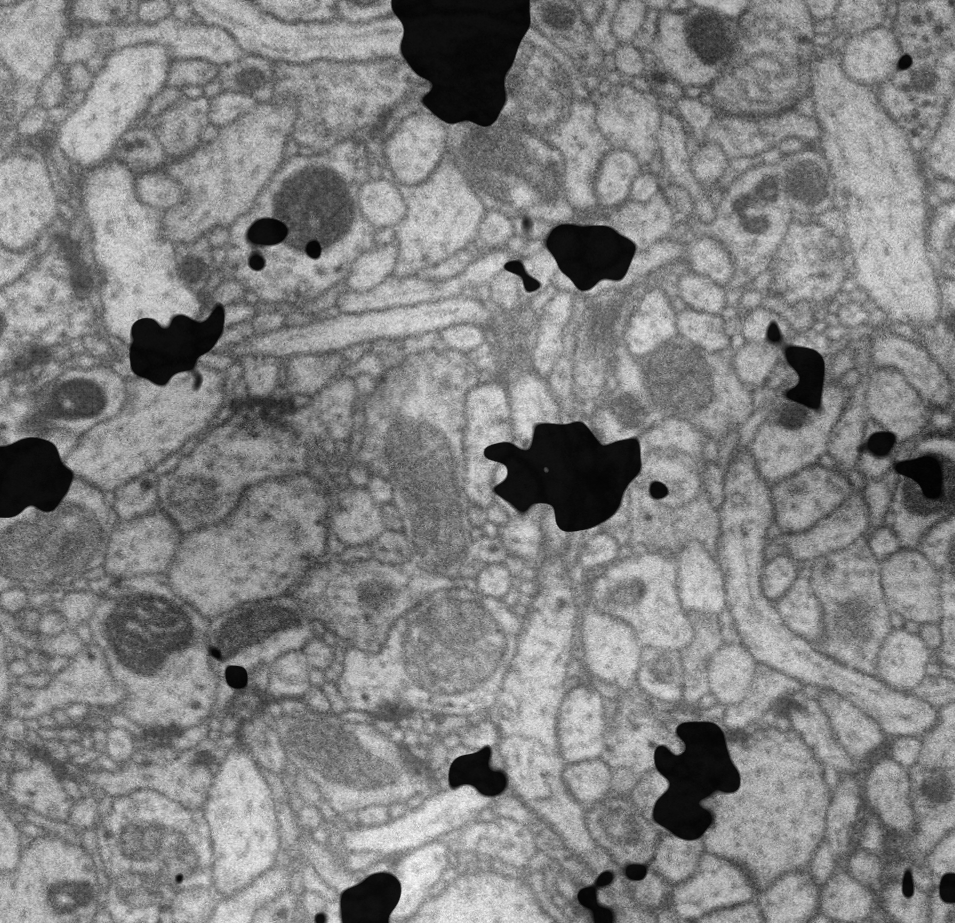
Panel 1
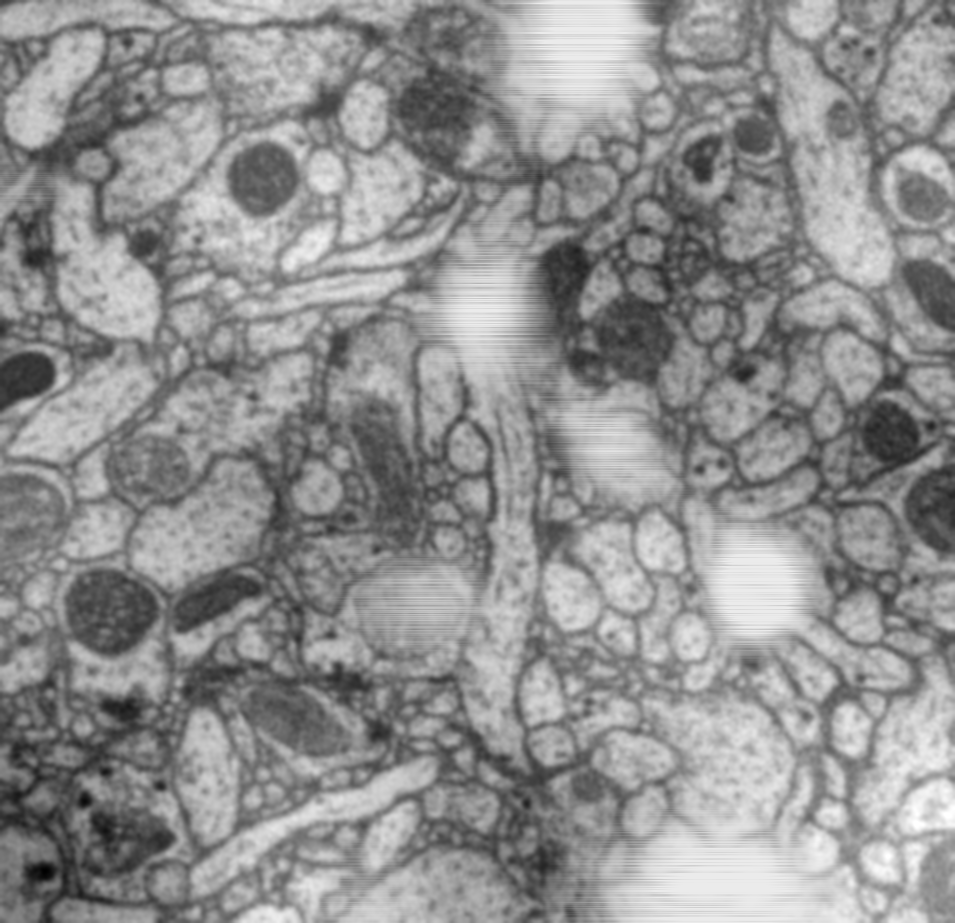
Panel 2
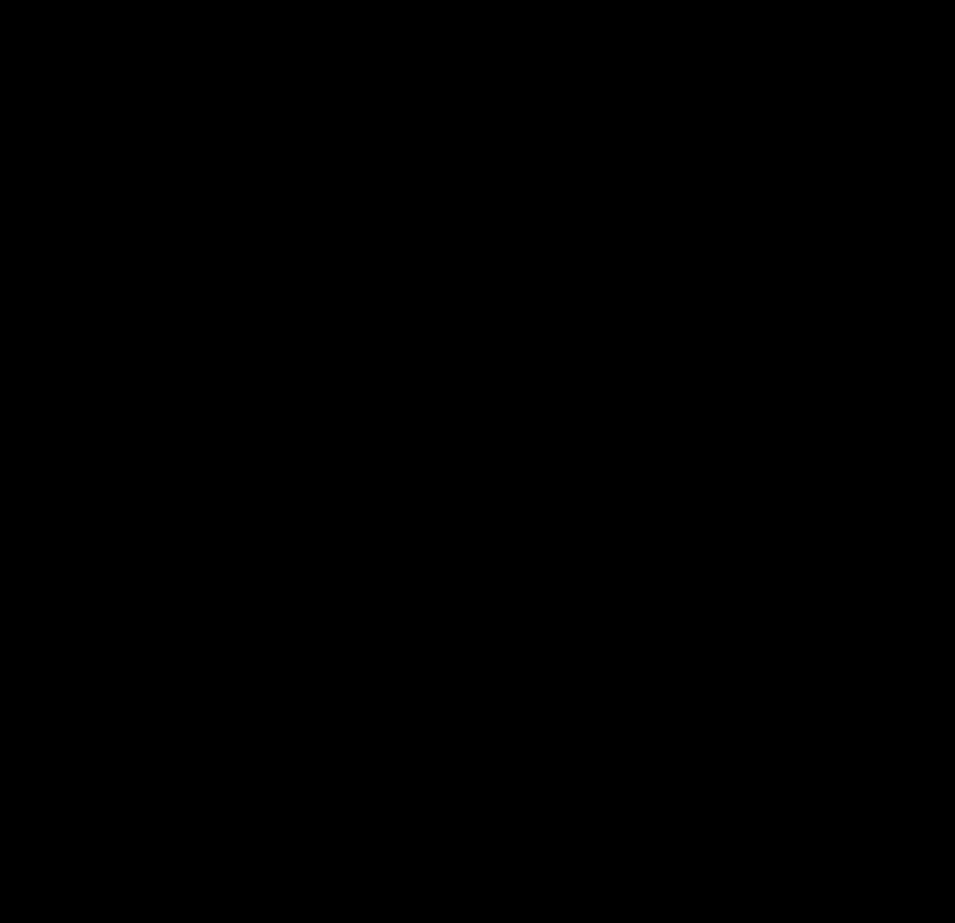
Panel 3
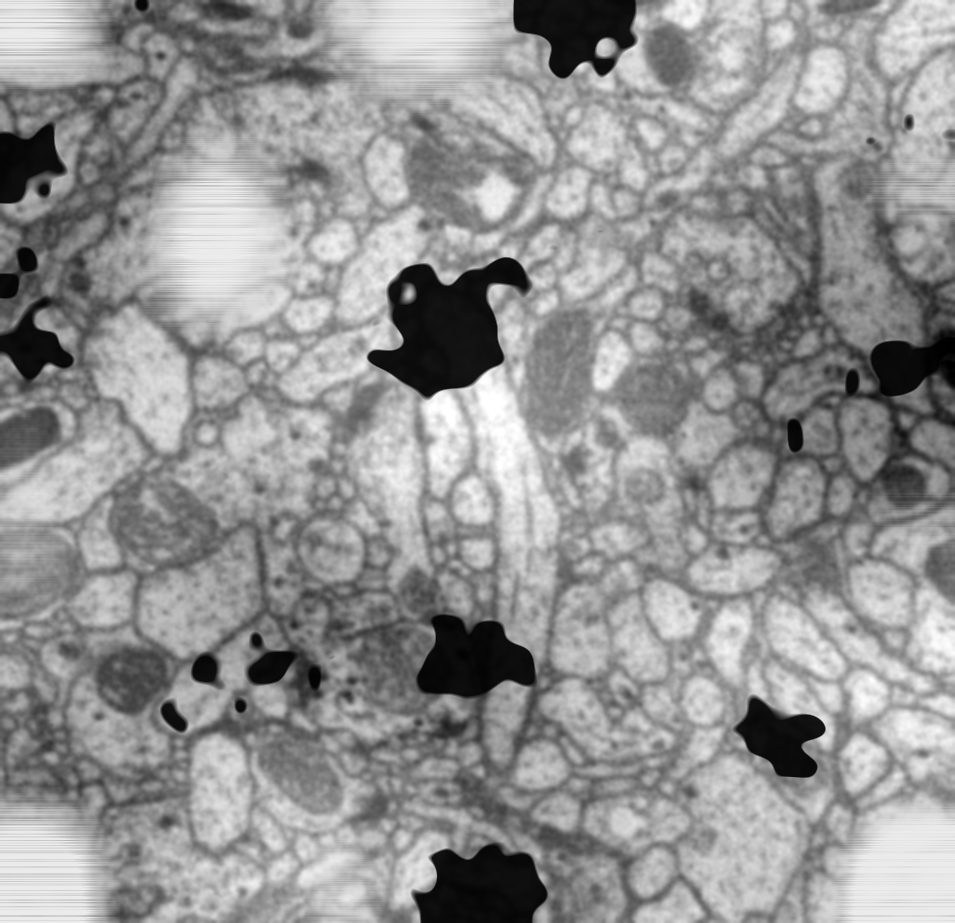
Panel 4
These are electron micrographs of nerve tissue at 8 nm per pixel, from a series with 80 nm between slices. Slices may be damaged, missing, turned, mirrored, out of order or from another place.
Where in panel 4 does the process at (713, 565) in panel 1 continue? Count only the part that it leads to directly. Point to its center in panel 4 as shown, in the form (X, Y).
(676, 614)

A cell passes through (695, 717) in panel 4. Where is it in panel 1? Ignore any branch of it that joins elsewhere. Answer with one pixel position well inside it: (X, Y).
(730, 674)

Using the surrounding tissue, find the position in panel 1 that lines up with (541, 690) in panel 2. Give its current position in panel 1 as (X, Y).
(577, 731)

